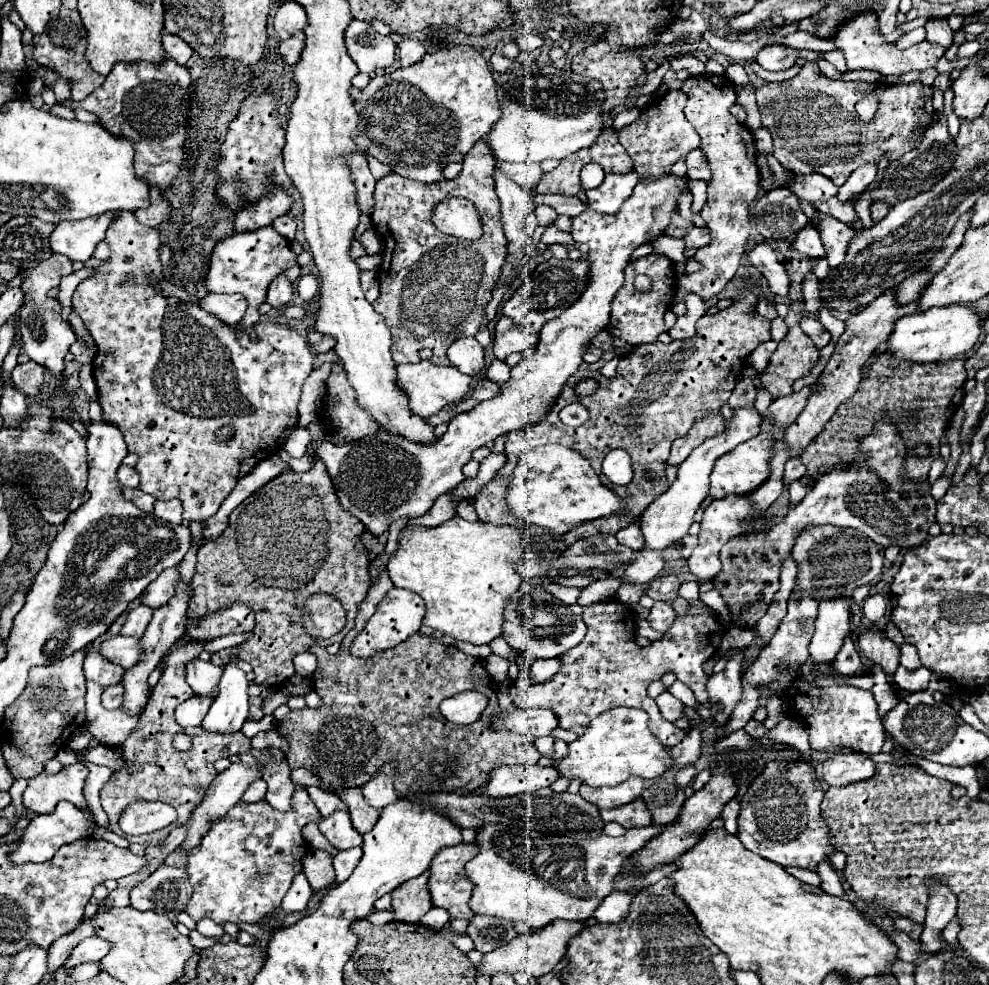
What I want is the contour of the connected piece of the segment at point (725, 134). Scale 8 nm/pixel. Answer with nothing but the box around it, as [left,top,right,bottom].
[676,74,760,300]

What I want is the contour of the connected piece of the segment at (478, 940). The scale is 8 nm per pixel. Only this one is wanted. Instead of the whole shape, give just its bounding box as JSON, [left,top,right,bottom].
[466,916,516,952]

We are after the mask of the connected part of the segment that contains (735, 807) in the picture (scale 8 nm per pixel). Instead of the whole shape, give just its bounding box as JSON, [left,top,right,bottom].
[720,800,740,834]

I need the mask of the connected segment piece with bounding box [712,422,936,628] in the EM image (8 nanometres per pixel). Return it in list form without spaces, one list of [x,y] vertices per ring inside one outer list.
[[[890,422],[874,424],[874,432],[860,444],[858,466],[860,470],[830,470],[818,480],[804,500],[790,508],[790,512],[766,532],[740,534],[730,538],[722,550],[720,578],[714,576],[712,584],[722,594],[730,622],[738,628],[754,628],[766,614],[772,596],[780,588],[780,568],[786,556],[790,556],[800,532],[812,524],[834,524],[842,528],[860,528],[868,538],[876,540],[882,548],[900,546],[912,548],[928,540],[928,528],[936,522],[936,500],[930,494],[930,484],[910,484],[900,476],[900,464],[906,456],[896,426]]]

